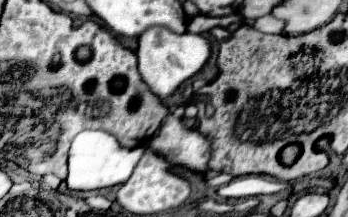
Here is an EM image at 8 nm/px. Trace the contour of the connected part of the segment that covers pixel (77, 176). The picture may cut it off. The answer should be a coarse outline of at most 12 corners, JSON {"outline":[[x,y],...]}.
{"outline":[[80,131],[68,189],[122,185],[144,155],[106,131]]}

